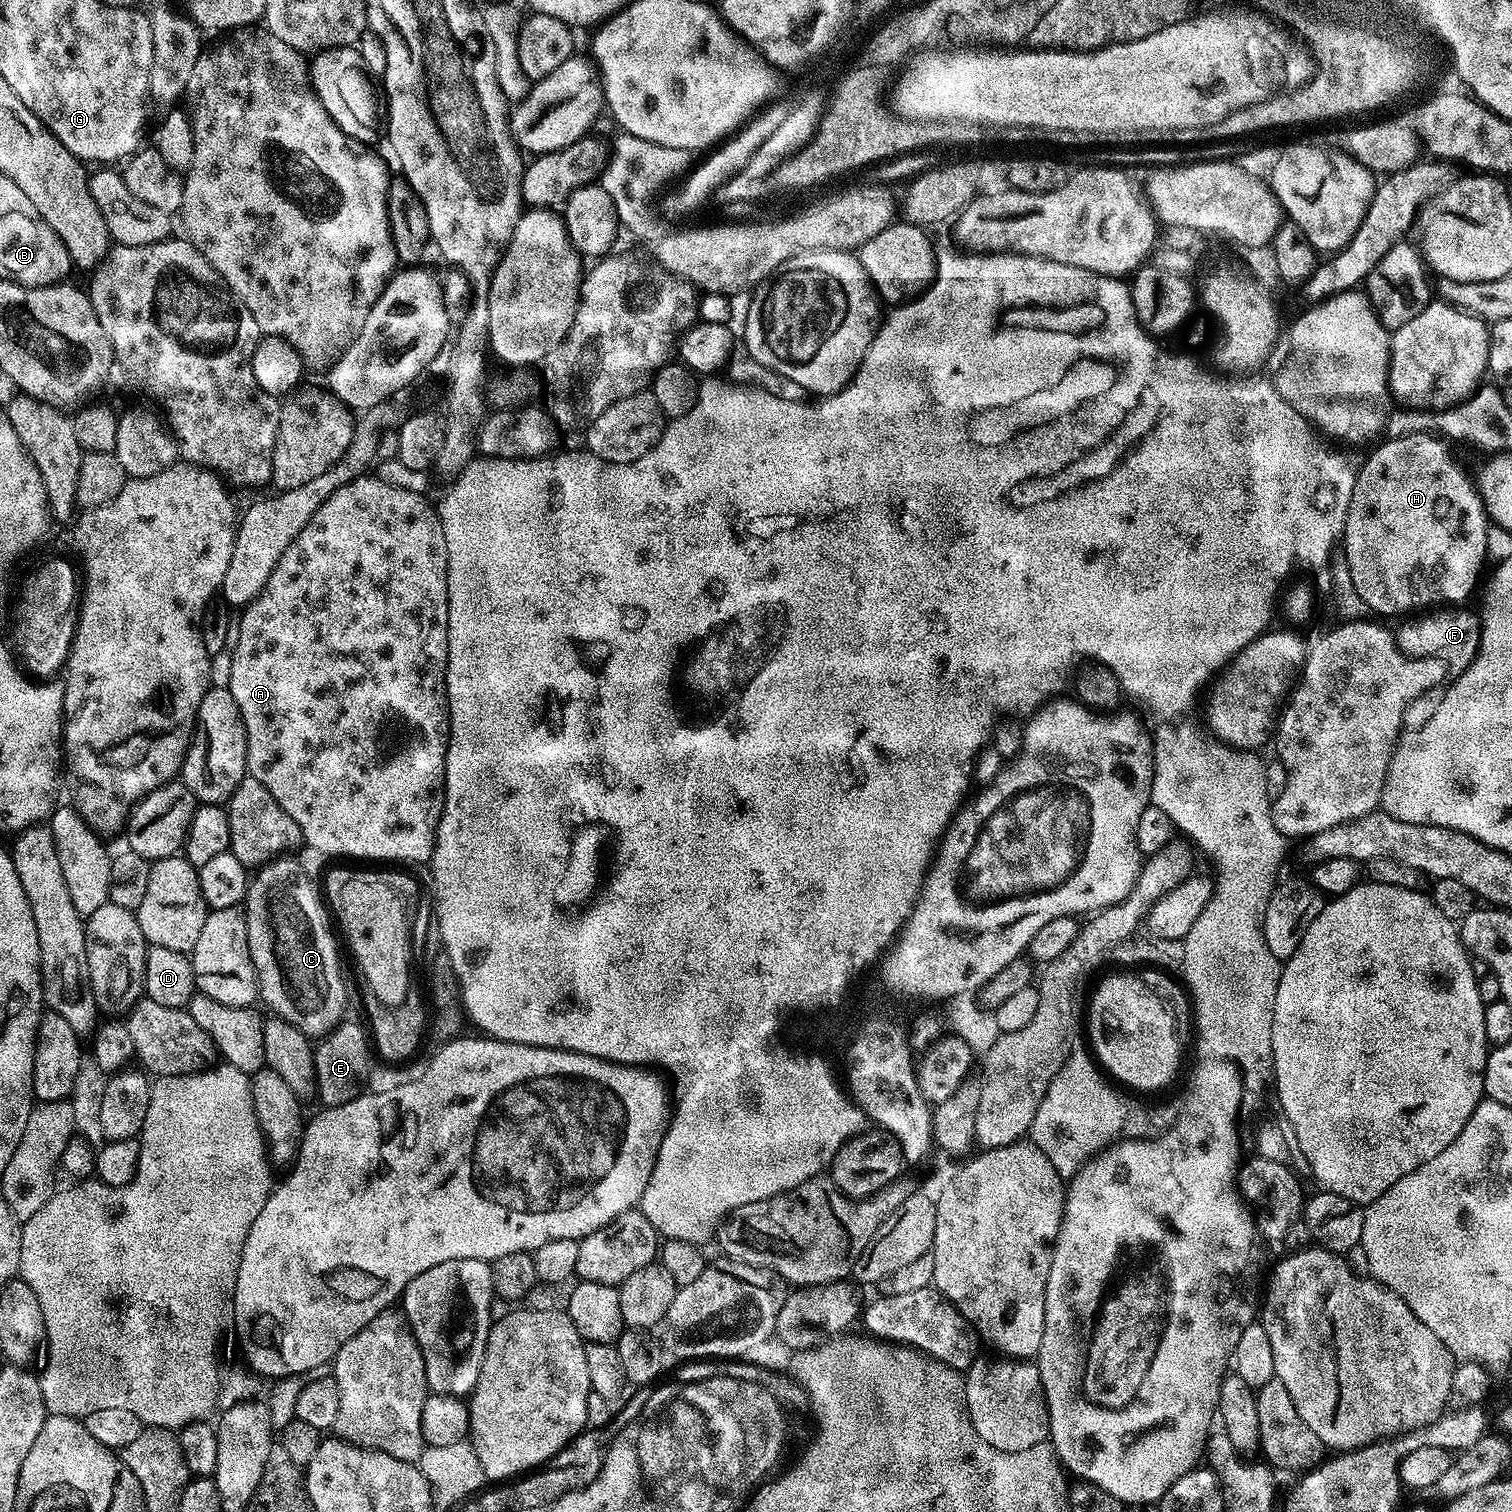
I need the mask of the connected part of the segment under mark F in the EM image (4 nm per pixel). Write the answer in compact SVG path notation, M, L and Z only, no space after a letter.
M1438 608L1407 620L1410 621L1394 634L1397 649L1407 659L1436 657L1447 665L1451 675L1457 676L1476 656L1480 645L1480 621L1474 612L1470 613L1466 608Z

